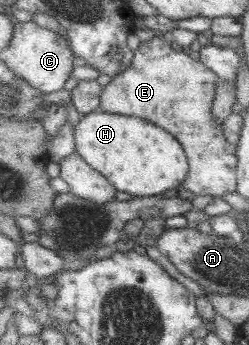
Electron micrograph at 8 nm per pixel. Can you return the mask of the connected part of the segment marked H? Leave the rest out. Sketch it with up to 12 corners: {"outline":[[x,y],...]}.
{"outline":[[80,117],[77,153],[133,197],[180,188],[183,143],[146,118]]}

